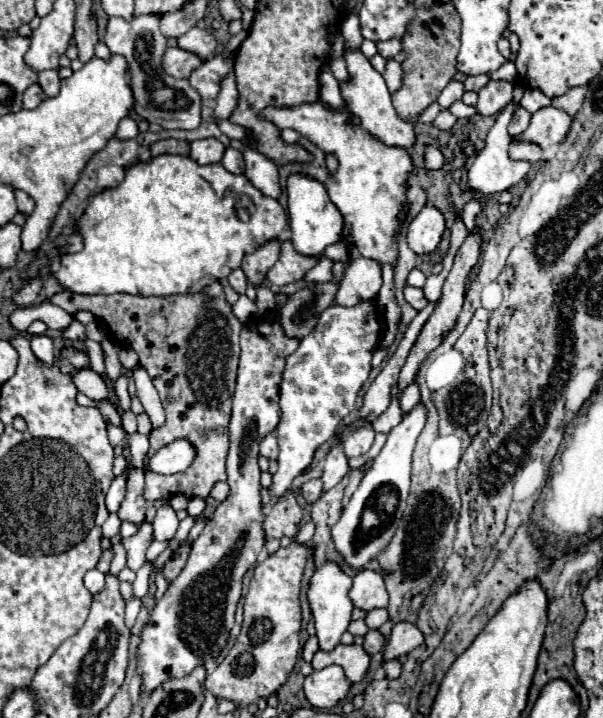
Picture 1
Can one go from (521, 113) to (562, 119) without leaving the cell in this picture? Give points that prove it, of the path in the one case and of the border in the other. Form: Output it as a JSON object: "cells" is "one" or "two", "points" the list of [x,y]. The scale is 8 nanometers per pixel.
{"cells":"two","points":[[515,139],[518,134],[521,134],[528,128],[532,114]]}

